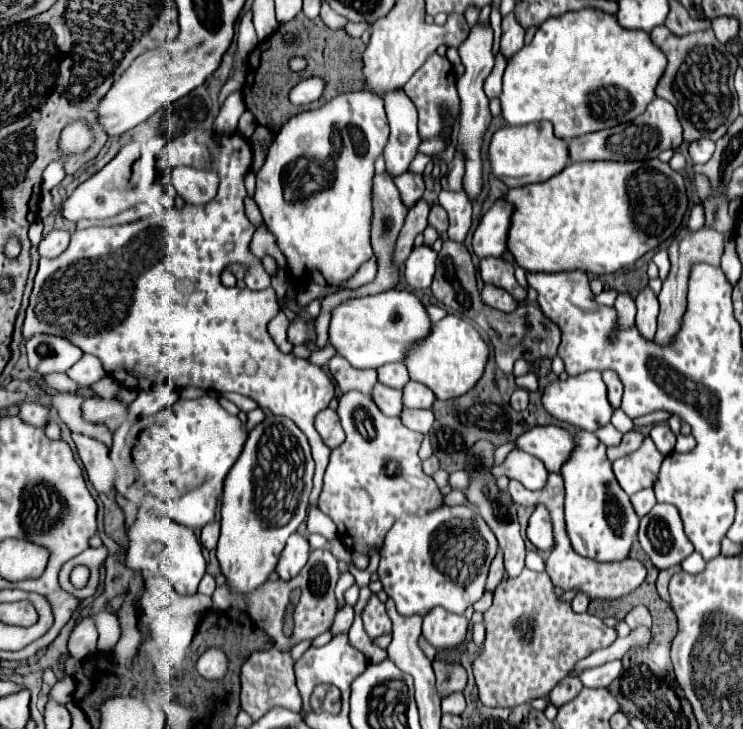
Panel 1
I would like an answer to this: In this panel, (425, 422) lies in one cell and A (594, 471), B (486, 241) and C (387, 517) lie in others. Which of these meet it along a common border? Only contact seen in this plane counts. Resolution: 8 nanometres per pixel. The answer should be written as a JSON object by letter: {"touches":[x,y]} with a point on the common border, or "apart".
{"A":"apart","B":"apart","C":{"touches":[410,427]}}

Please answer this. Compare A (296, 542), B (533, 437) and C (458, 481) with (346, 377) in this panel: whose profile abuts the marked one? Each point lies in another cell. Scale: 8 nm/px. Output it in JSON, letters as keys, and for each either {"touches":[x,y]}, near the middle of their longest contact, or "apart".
{"A":"apart","B":"apart","C":"apart"}

